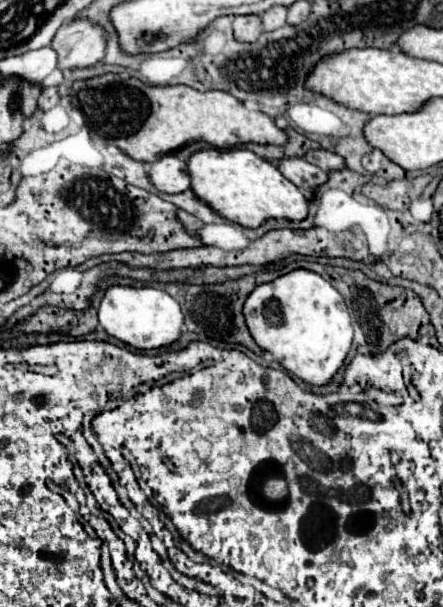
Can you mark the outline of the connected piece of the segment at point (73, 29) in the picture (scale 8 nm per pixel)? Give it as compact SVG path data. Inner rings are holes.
M75 19L59 27L51 47L57 51L57 67L61 71L87 69L103 61L105 31L85 19Z

